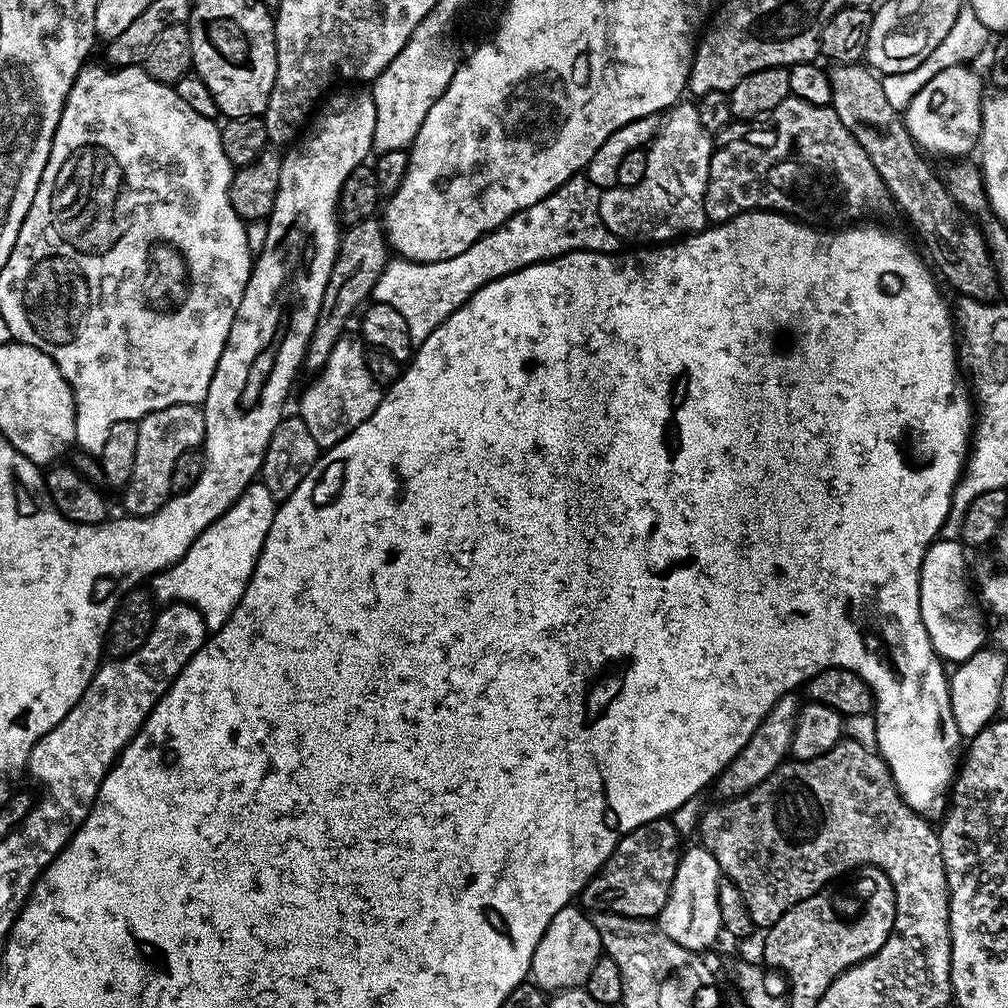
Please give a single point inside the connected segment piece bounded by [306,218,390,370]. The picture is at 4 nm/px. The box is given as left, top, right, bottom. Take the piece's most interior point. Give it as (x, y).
(364, 251)

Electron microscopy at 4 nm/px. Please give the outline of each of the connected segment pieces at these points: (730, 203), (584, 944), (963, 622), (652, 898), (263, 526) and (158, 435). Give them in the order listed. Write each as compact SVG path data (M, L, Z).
M791 94L759 122L733 122L715 133L710 174L704 195L704 209L709 221L723 222L741 212L783 212L801 222L820 222L827 208L833 208L844 222L876 218L893 211L894 201L882 182L874 162L842 126L842 118L831 106L810 105Z
M576 906L558 910L534 950L531 983L548 994L562 992L565 988L579 988L584 985L586 978L590 978L590 969L601 954L598 930L594 930L591 915Z
M937 538L926 550L920 571L922 626L926 626L926 634L930 638L936 655L953 665L961 664L963 660L969 660L986 644L986 628L984 632L983 626L980 625L982 608L974 599L973 589L972 592L968 589L967 554L969 555L960 540Z
M668 818L651 820L630 830L616 843L603 866L588 879L578 897L579 903L589 913L613 912L639 920L659 917L666 898L670 898L670 886L680 865L680 841L680 830Z
M254 482L244 493L186 550L186 554L177 564L159 573L154 583L160 592L172 602L183 602L197 608L204 619L205 629L220 628L234 614L234 606L242 598L246 586L252 577L254 566L260 557L262 546L266 542L266 534L270 530L270 522L274 522L274 514L278 502L266 490L262 482Z
M199 404L166 406L166 410L154 410L138 422L138 450L134 450L134 470L122 489L123 511L130 516L149 516L173 495L172 475L174 462L182 454L199 449L204 442L206 418Z

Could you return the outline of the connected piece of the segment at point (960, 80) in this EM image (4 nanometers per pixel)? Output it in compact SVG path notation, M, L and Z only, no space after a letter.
M967 63L950 66L935 74L930 82L918 90L907 109L902 112L904 125L916 147L936 156L964 158L977 147L980 138L980 110L986 99L984 84L974 67Z

